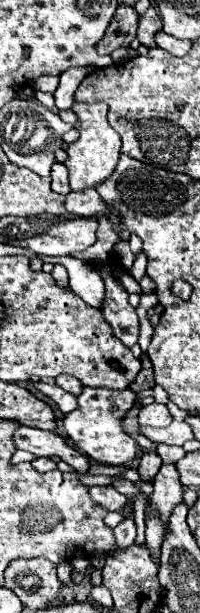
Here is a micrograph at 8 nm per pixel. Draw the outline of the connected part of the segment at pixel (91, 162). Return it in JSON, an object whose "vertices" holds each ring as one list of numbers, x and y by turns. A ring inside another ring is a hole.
{"vertices":[[73,103,71,109,79,117,81,137,67,147,69,159,65,161,65,165,69,169,71,191,83,191,89,187,97,187,101,181,107,181,107,177,111,177,111,173,117,167,119,155,121,155,121,137,117,131,113,131,113,127,107,121,109,107,105,103,93,103,93,105]]}

